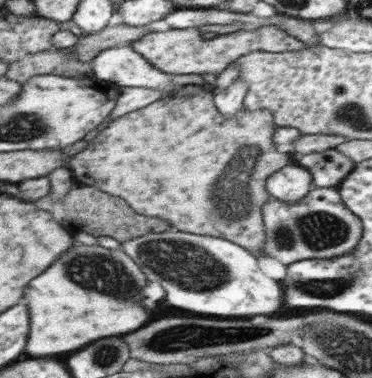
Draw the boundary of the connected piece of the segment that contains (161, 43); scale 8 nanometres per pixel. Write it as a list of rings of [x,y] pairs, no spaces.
[[[273,25],[254,29],[253,31],[239,30],[224,36],[216,36],[210,40],[204,40],[196,28],[184,30],[170,29],[164,32],[151,32],[139,40],[130,43],[130,48],[142,55],[154,69],[170,73],[171,75],[194,74],[220,74],[237,57],[256,50],[267,52],[283,52],[288,50],[299,50],[300,48],[312,48],[316,45],[306,45],[287,35],[284,31]]]

